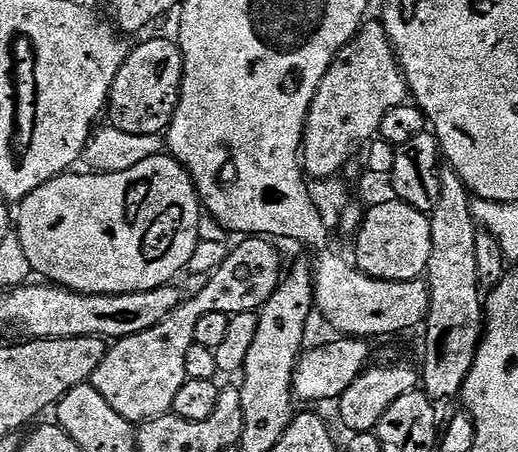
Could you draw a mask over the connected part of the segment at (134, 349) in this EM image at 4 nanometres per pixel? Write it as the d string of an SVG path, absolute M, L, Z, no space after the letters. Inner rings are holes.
M245 236L238 242L241 243L234 250L232 247L216 270L208 275L206 282L209 283L194 298L186 297L167 320L155 324L155 328L147 328L147 332L116 339L106 349L99 368L95 368L91 385L119 416L140 424L172 411L175 396L186 380L187 348L195 345L195 324L199 324L199 319L207 316L207 312L223 312L230 316L257 312L262 304L271 300L283 277L278 243L265 236Z

